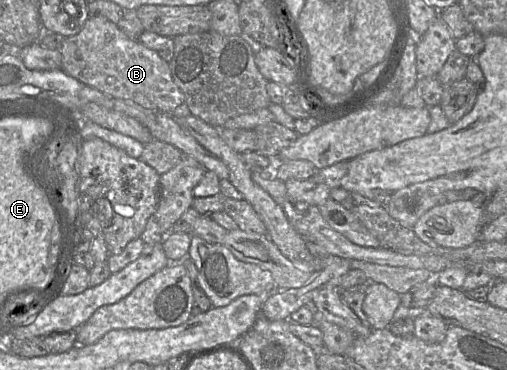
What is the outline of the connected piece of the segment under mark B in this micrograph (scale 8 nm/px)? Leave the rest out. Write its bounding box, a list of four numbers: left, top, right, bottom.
[59,16,185,115]

